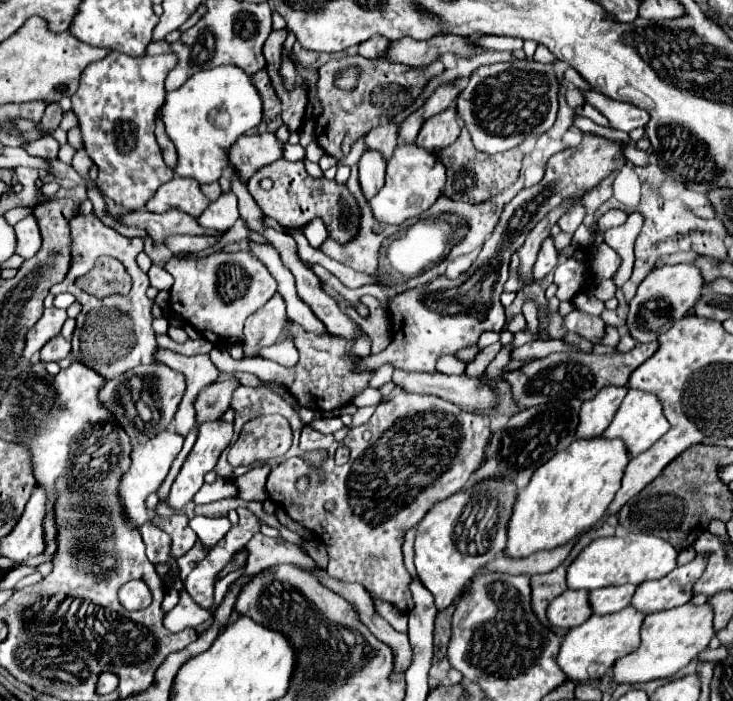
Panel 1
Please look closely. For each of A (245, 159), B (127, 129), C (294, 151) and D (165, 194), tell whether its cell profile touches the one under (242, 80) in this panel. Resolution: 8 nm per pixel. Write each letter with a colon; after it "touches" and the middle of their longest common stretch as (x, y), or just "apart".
A: touches (231, 149)
B: touches (161, 104)
C: apart
D: touches (188, 177)

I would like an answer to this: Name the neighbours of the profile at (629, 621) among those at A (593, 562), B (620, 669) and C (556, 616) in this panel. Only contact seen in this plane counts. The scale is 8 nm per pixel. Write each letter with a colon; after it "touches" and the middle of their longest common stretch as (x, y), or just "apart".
A: apart
B: touches (631, 650)
C: touches (583, 622)

